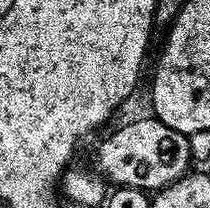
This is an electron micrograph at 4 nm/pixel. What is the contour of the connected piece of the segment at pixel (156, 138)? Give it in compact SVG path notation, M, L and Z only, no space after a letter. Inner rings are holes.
M148 118L149 120L133 120L122 128L117 128L97 148L96 171L110 185L122 188L144 188L146 190L160 190L171 182L175 182L180 176L190 171L192 154L189 145L189 137L184 136L179 130L171 130L171 126L164 124L162 120Z

